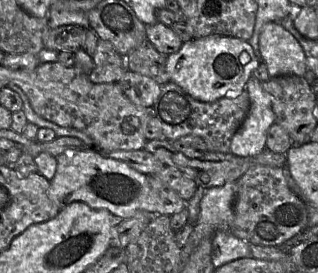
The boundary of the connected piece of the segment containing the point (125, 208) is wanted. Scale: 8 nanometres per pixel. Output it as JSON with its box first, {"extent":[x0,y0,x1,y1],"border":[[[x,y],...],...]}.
{"extent":[48,150,187,219],"border":[[[67,150],[56,158],[57,168],[48,196],[59,210],[79,201],[92,209],[106,210],[118,218],[128,219],[139,211],[172,216],[186,208],[187,202],[154,175],[142,174],[98,150]]]}

